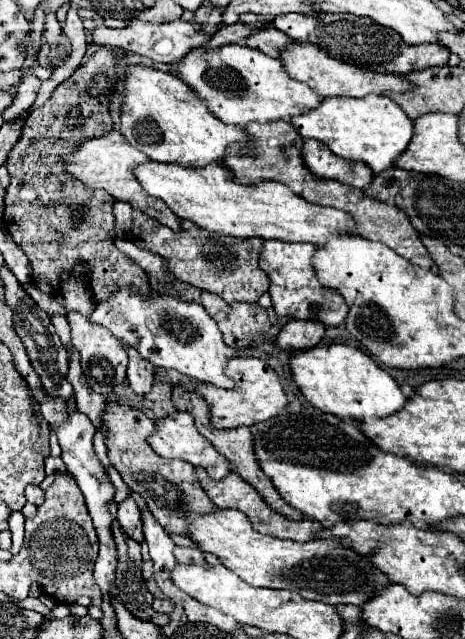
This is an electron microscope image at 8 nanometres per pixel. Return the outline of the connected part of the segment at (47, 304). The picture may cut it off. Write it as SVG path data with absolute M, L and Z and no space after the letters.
M26 283L26 285L22 285L24 289L26 289L26 293L48 313L48 315L52 315L52 313L64 313L64 307L52 297L52 295L44 295L44 293L40 293L38 291L38 287L36 285L32 285L32 283Z

